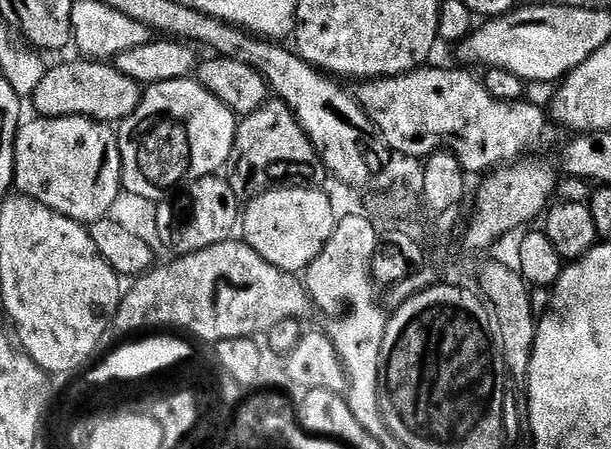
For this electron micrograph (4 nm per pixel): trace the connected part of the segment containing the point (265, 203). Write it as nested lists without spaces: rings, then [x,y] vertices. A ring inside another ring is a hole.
[[[275,187],[247,203],[240,215],[241,238],[280,271],[305,272],[334,232],[334,203],[318,187]]]

